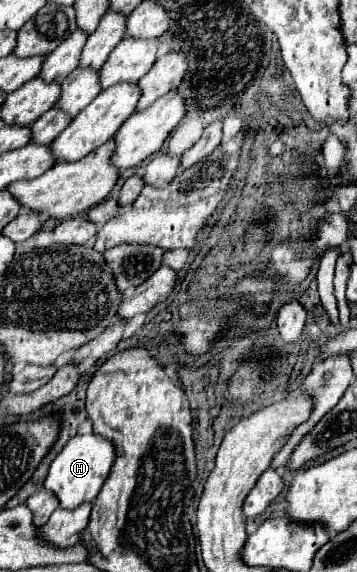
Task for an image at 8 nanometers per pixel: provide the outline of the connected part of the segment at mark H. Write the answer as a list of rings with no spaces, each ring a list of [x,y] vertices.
[[[94,432],[76,434],[66,442],[66,446],[50,464],[44,488],[56,494],[62,508],[76,508],[82,502],[92,502],[98,496],[98,490],[102,488],[102,482],[106,482],[112,464],[114,464],[114,444],[108,438],[102,438],[100,434]]]

